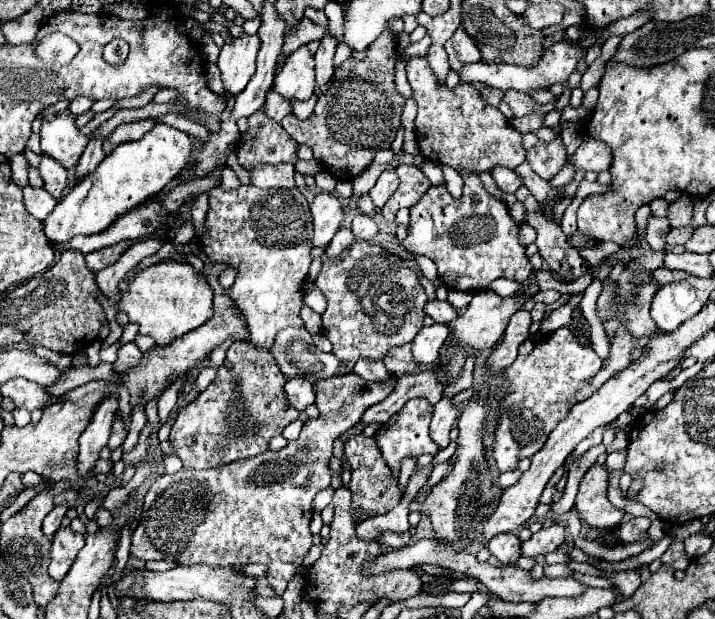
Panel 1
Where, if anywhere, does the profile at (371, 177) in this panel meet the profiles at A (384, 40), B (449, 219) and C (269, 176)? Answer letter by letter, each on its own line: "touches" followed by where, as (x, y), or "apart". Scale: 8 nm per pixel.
A: touches (363, 170)
B: apart
C: apart

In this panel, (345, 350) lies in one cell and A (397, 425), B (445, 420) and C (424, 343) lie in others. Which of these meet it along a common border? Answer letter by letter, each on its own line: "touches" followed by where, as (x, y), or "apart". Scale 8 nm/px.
A: apart
B: apart
C: touches (416, 333)

